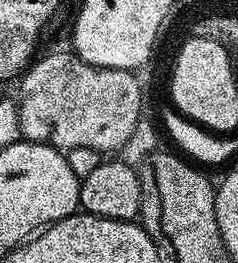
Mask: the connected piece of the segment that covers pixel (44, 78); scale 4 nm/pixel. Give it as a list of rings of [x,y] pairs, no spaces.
[[[65,50],[51,52],[43,57],[40,55],[20,77],[17,103],[22,137],[26,141],[46,143],[62,152],[77,147],[95,148],[102,154],[120,151],[142,117],[141,88],[137,76],[128,70],[89,65],[73,51]]]

